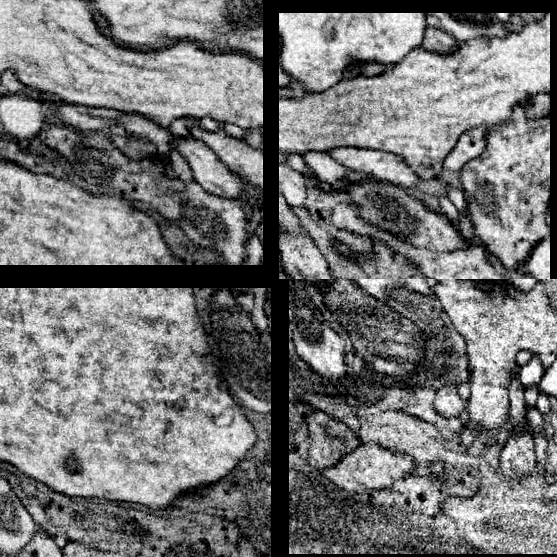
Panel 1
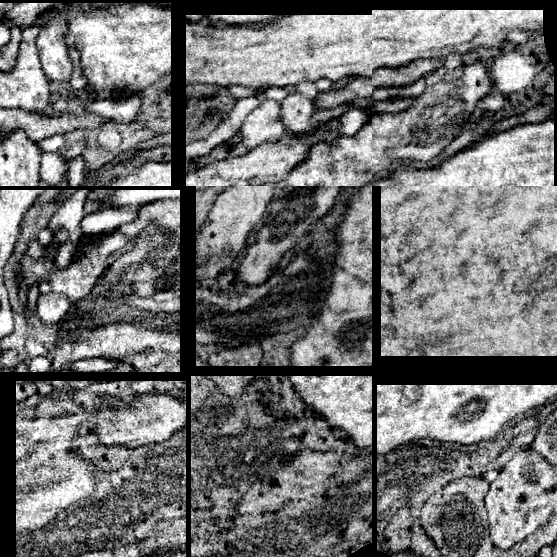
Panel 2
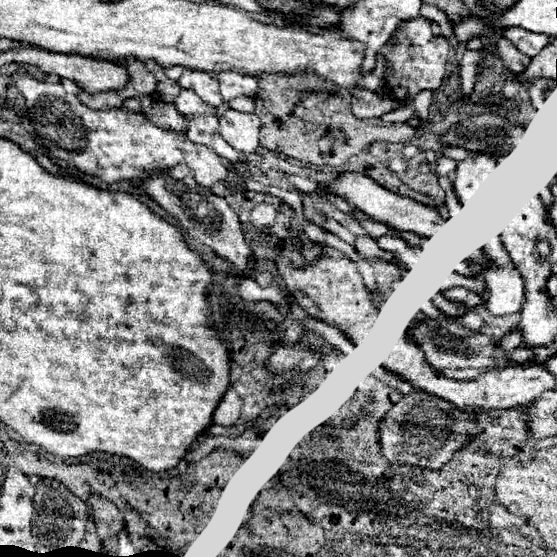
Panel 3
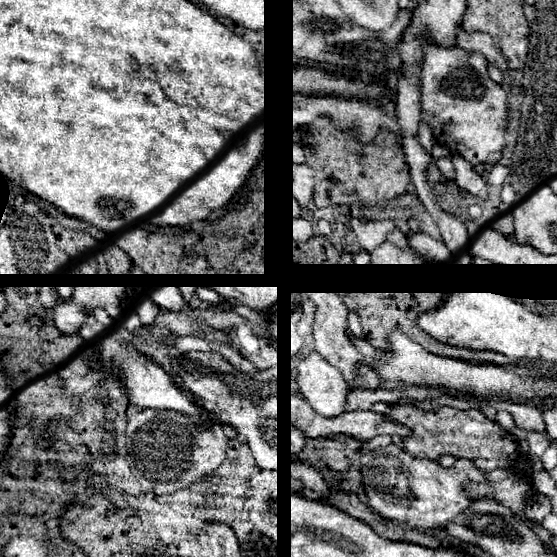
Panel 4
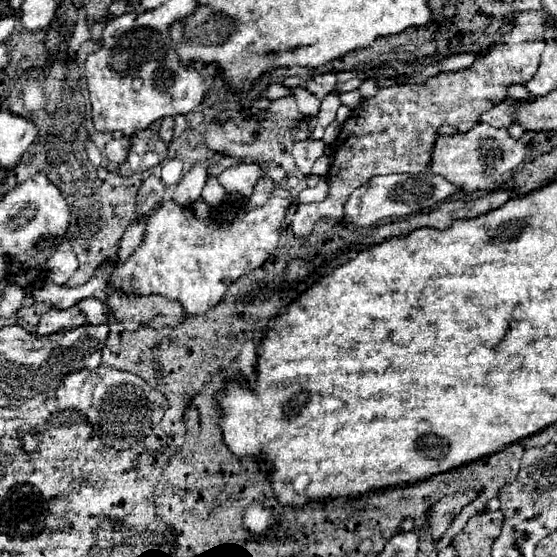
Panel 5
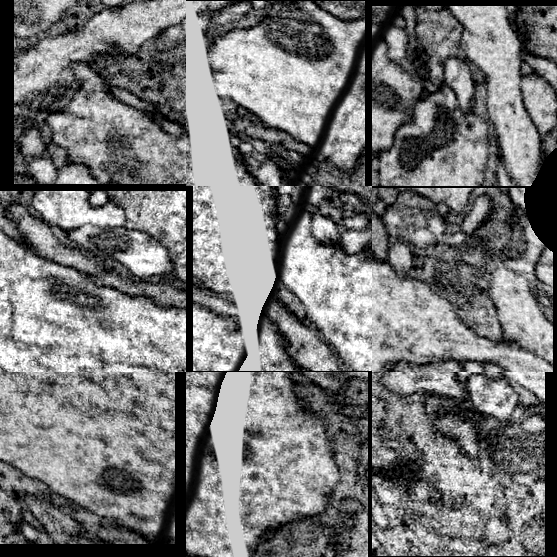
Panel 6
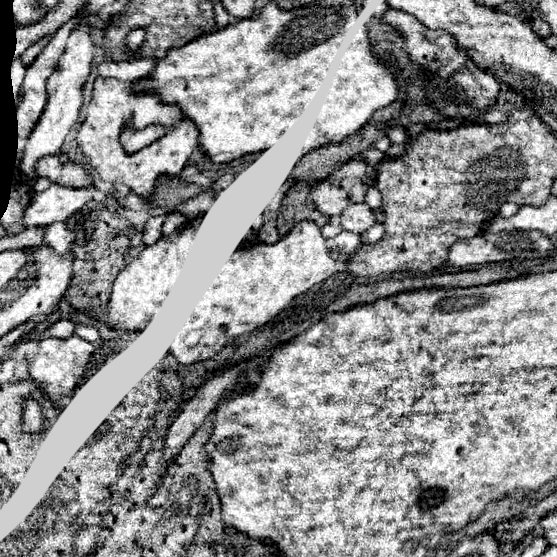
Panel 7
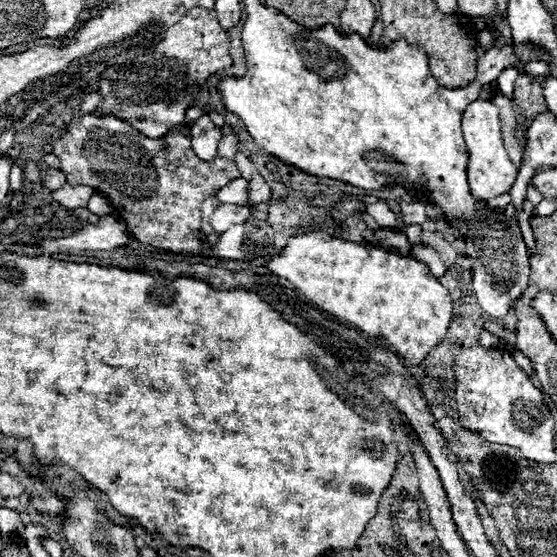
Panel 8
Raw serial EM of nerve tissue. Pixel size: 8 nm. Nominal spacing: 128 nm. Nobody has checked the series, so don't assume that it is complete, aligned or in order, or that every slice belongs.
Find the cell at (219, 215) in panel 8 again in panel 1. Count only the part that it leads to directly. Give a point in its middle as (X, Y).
(292, 184)

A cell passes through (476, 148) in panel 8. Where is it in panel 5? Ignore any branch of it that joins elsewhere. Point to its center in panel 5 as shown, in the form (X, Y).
(167, 89)

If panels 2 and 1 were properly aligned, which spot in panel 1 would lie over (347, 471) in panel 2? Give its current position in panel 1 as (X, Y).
(207, 543)

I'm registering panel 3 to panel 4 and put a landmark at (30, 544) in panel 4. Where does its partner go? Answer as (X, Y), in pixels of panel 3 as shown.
(285, 511)

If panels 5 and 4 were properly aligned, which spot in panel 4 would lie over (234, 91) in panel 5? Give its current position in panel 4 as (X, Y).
(373, 127)

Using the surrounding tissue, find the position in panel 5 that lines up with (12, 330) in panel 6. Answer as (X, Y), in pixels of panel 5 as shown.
(525, 288)

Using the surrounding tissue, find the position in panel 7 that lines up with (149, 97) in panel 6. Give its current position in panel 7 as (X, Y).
(475, 104)

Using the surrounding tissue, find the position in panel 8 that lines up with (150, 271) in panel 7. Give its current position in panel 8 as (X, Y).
(425, 290)

